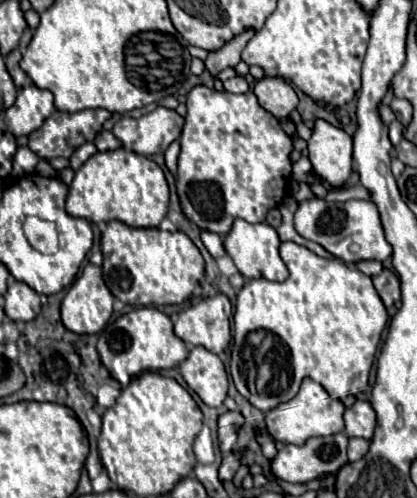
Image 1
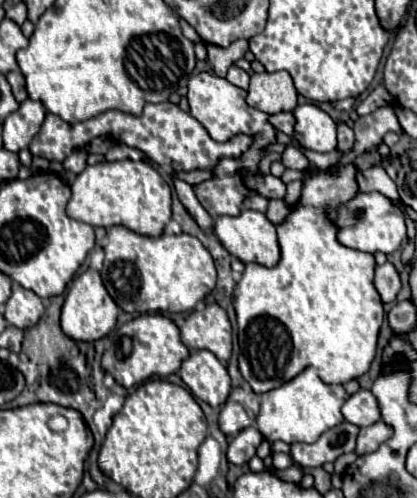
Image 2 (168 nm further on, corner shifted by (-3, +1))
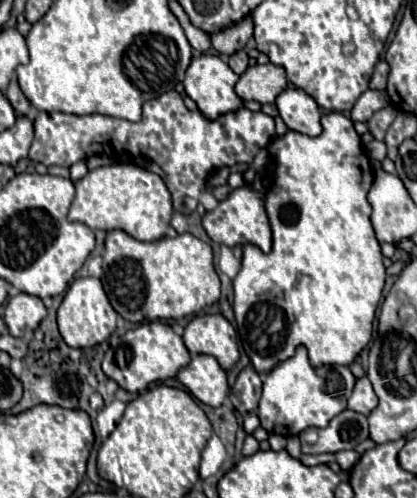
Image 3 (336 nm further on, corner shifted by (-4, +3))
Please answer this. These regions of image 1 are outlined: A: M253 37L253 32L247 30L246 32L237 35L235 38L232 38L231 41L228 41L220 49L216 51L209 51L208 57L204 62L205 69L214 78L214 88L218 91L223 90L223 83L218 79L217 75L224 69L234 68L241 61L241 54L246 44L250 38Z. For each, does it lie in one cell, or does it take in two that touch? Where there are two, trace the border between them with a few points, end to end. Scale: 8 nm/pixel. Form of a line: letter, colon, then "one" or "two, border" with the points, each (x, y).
A: one

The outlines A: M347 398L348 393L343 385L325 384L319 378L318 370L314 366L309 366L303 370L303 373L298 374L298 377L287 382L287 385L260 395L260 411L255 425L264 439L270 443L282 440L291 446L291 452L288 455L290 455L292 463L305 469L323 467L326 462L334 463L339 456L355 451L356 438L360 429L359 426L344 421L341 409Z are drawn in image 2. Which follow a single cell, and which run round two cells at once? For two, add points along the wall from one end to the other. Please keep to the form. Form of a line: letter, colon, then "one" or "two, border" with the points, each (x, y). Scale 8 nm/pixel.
A: two, border (344, 421), (327, 429), (310, 443), (294, 442), (290, 445)

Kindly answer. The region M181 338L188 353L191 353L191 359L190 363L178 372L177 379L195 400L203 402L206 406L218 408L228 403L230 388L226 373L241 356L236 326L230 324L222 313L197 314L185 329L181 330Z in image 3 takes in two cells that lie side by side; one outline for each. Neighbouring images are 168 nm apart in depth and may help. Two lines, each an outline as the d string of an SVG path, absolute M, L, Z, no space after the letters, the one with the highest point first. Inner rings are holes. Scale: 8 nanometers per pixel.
M222 313L195 315L181 330L181 338L188 353L214 356L224 371L231 370L241 356L236 326Z
M191 355L190 363L177 374L177 379L195 400L218 408L228 403L229 386L224 371L214 356Z

